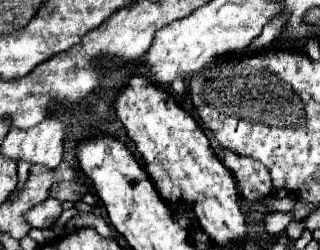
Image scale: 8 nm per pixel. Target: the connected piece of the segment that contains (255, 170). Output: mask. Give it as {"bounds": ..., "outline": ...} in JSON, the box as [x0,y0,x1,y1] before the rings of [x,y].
{"bounds":[223,149,273,201],"outline":[[[223,149],[223,163],[227,169],[231,169],[231,173],[237,179],[241,195],[247,197],[249,201],[261,199],[271,193],[273,185],[269,181],[269,171],[257,159],[243,157],[229,149]]]}

